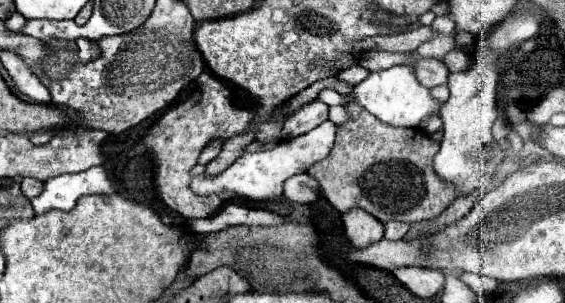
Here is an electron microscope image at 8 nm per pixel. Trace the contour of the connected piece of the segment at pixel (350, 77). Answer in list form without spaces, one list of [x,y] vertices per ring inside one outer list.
[[[354,64],[354,66],[348,68],[346,72],[340,72],[340,74],[338,74],[340,80],[346,80],[346,82],[350,82],[350,84],[358,84],[358,82],[366,80],[368,76],[370,76],[370,72],[368,72],[366,68],[358,66],[358,64]]]

